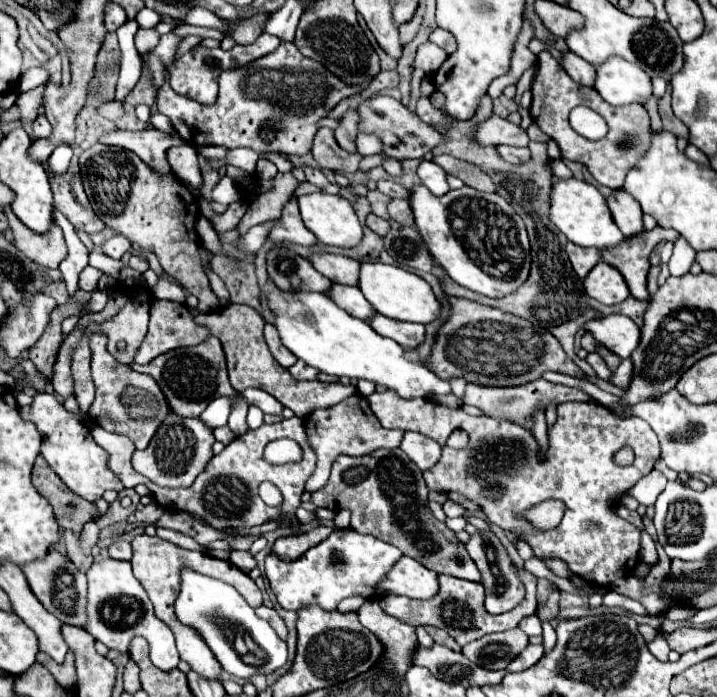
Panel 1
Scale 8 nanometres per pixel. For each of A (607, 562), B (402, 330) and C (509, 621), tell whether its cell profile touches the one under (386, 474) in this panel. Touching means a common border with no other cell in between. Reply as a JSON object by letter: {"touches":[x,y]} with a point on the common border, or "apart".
{"A":{"touches":[424,481]},"B":"apart","C":{"touches":[459,578]}}

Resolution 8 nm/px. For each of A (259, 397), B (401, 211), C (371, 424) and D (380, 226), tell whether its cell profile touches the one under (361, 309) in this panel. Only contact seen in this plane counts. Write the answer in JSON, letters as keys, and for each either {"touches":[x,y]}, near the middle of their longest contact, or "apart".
{"A":"apart","B":"apart","C":"apart","D":"apart"}

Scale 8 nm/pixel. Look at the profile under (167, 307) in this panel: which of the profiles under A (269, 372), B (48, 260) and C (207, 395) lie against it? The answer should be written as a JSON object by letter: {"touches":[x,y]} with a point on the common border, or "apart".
{"A":{"touches":[200,325]},"B":"apart","C":{"touches":[170,350]}}

